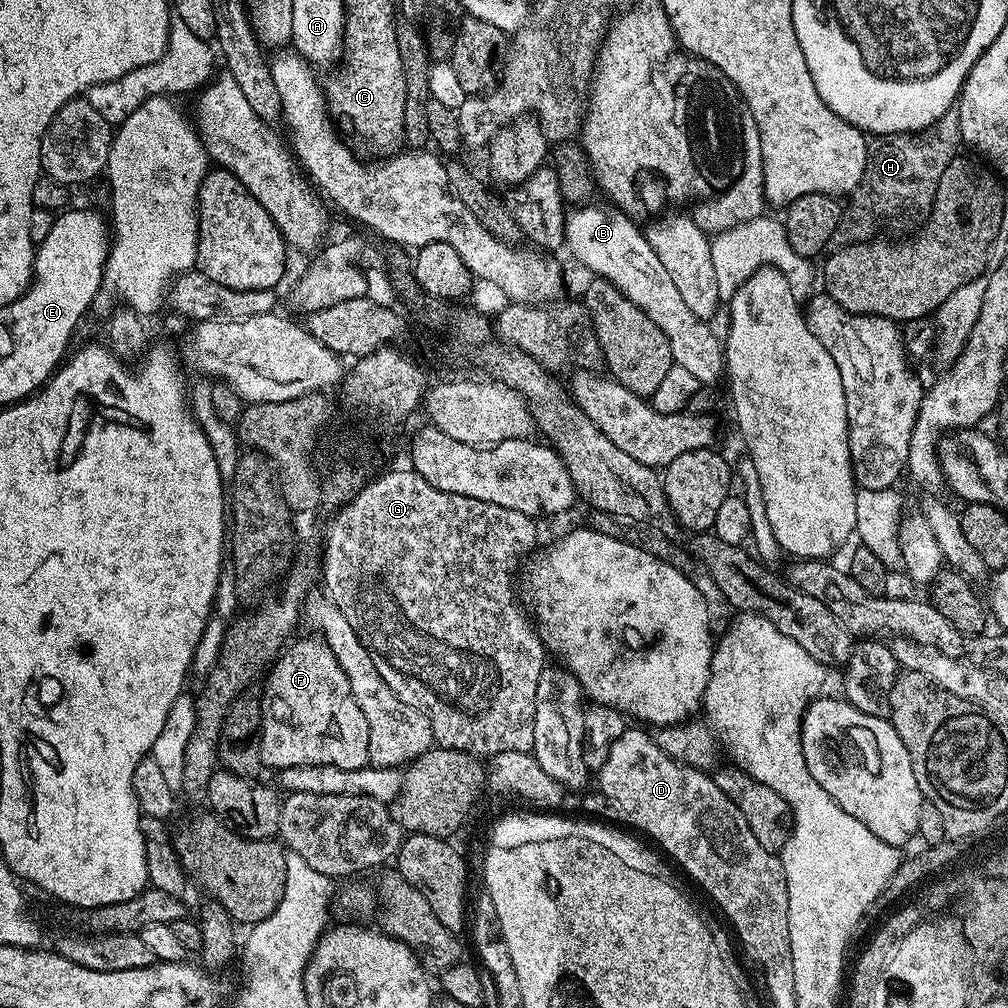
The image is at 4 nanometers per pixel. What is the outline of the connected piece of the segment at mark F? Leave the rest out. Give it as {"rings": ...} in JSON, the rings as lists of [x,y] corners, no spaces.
{"rings":[[[298,640],[285,647],[267,673],[268,681],[264,684],[260,702],[262,722],[259,741],[263,763],[267,767],[269,764],[273,770],[307,764],[333,764],[342,770],[369,767],[370,726],[366,722],[366,714],[362,714],[362,706],[358,706],[350,690],[350,682],[342,666],[336,661],[336,655],[332,653],[327,643]]]}

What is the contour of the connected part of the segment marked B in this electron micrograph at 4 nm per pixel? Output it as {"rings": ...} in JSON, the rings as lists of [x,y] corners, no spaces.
{"rings":[[[587,202],[573,207],[564,217],[564,242],[567,251],[572,251],[575,261],[585,264],[593,277],[610,281],[615,288],[638,310],[650,318],[666,334],[675,363],[686,366],[701,385],[719,385],[725,375],[724,349],[721,337],[705,321],[700,320],[690,306],[686,306],[682,293],[674,286],[666,266],[662,266],[654,246],[647,235],[636,225],[637,221],[627,212],[615,206],[603,208],[597,202]]]}

